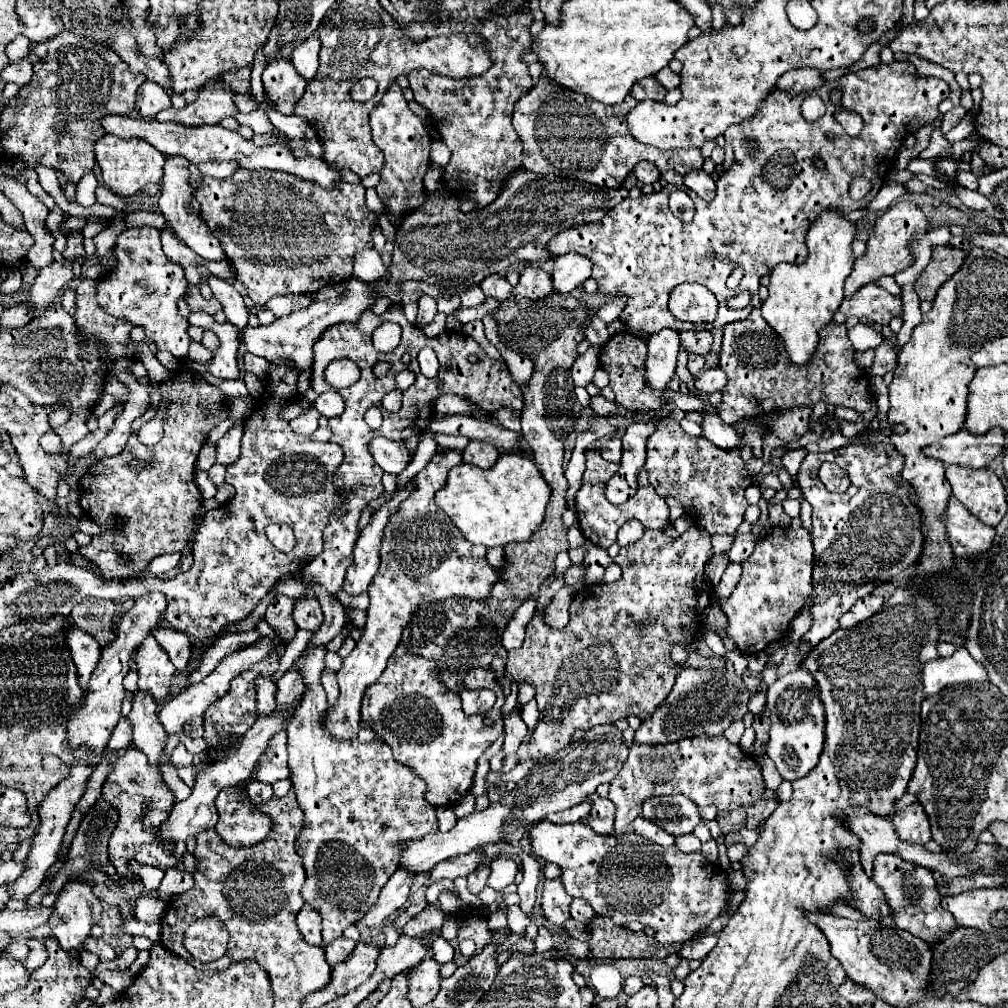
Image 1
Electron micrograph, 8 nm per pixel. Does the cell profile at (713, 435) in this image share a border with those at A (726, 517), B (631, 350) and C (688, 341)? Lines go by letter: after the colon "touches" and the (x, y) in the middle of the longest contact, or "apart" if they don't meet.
A: touches (717, 446)
B: touches (700, 400)
C: apart

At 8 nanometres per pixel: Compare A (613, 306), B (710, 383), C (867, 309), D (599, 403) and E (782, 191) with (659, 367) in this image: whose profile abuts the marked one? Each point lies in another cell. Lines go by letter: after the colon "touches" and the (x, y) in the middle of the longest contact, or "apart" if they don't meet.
A: apart
B: apart
C: apart
D: apart
E: touches (666, 327)

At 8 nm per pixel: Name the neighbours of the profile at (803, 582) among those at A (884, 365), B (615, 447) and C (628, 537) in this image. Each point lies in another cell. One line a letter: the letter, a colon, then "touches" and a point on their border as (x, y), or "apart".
A: apart
B: apart
C: apart

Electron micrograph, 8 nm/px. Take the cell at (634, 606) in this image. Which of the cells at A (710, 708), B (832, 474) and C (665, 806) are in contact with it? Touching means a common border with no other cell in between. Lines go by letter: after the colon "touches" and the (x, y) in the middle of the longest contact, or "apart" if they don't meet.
A: touches (674, 683)
B: apart
C: apart

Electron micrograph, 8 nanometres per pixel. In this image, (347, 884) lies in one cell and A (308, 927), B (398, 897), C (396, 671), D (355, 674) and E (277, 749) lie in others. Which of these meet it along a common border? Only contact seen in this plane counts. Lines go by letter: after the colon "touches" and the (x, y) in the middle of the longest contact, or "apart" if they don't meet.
A: touches (320, 921)
B: touches (376, 901)
C: touches (410, 768)
D: touches (331, 732)
E: touches (288, 754)

